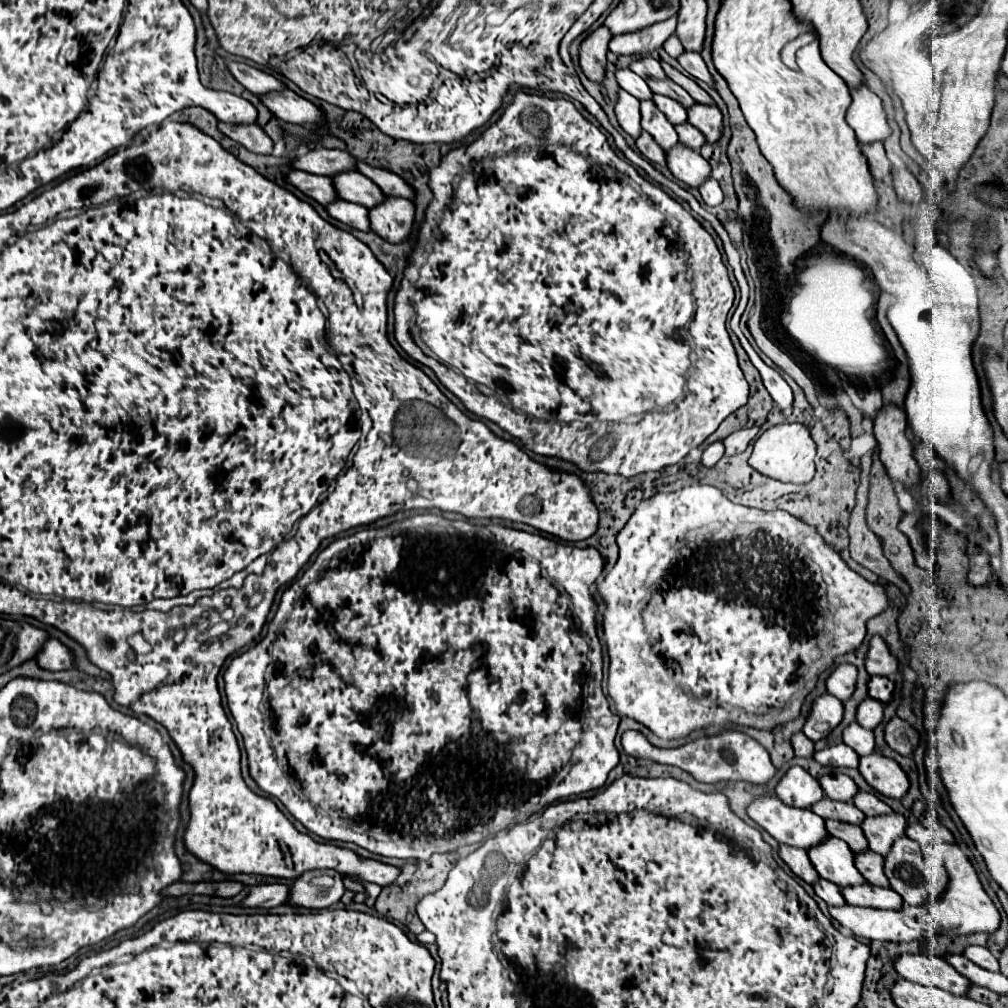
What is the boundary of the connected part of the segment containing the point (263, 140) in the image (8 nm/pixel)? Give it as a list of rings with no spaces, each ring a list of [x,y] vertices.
[[[220,123],[220,131],[226,133],[230,139],[234,139],[236,143],[244,145],[252,153],[270,155],[272,149],[274,149],[272,139],[258,125],[228,125],[228,123]]]

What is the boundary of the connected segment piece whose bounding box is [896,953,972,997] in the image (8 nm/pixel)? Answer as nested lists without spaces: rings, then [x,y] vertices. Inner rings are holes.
[[[902,955],[898,957],[896,971],[908,981],[932,985],[960,997],[968,997],[968,989],[972,985],[964,975],[954,971],[954,967],[938,955]]]

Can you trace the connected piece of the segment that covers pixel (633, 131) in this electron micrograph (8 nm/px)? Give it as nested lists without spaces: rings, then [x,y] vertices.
[[[618,91],[618,103],[616,103],[616,117],[618,117],[618,123],[620,127],[634,139],[640,137],[642,133],[642,125],[640,125],[640,101],[634,99],[630,93],[626,91]]]

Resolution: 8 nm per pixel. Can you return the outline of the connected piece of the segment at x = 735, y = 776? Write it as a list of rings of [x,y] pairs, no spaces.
[[[626,731],[626,733],[622,733],[622,747],[630,757],[680,767],[680,769],[688,771],[696,781],[702,781],[702,783],[746,781],[746,783],[754,783],[754,785],[766,785],[776,773],[768,751],[756,739],[752,739],[744,733],[738,733],[738,731],[726,731],[716,737],[696,739],[682,747],[676,747],[676,749],[654,747],[640,731]]]

